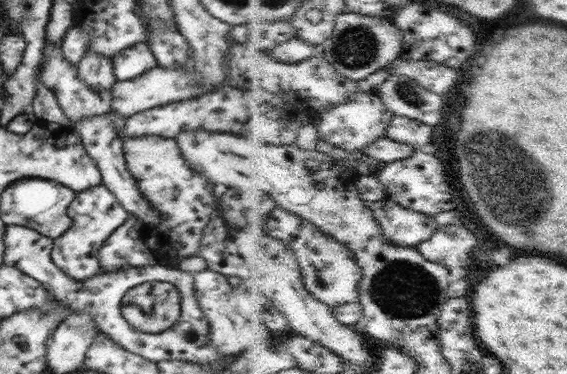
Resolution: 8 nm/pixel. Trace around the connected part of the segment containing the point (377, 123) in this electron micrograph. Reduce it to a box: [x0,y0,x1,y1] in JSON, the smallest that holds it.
[318,91,395,151]

